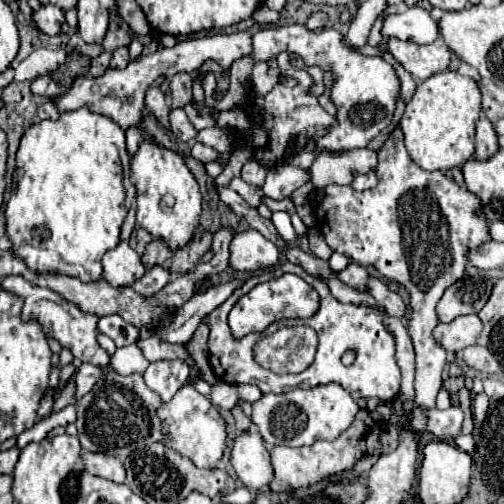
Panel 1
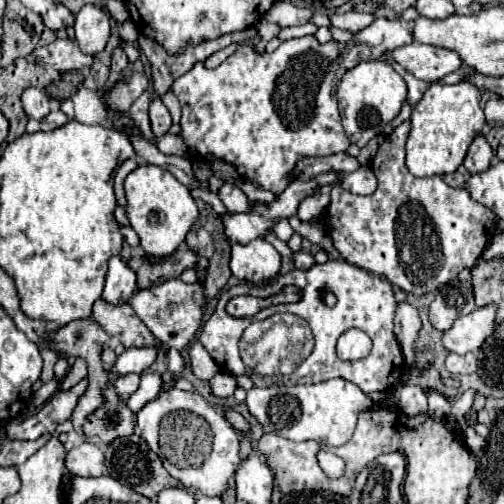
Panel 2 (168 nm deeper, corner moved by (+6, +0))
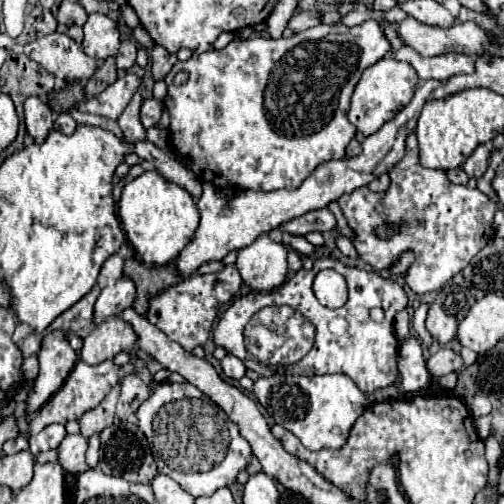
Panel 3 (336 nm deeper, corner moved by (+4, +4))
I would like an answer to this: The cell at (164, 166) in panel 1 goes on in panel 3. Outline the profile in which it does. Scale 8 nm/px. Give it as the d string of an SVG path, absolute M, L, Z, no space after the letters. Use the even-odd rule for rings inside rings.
M146 170L142 176L124 186L118 202L118 216L128 242L146 266L170 264L194 238L200 220L194 198L180 186L166 182L156 170Z

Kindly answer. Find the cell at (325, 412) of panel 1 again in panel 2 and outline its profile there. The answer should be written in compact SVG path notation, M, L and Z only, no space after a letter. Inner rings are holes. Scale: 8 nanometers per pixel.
M334 378L304 386L254 386L252 390L248 390L246 406L248 412L262 424L264 432L268 434L280 434L282 438L294 442L316 440L324 446L342 446L350 440L358 414L372 408L372 400L352 382Z

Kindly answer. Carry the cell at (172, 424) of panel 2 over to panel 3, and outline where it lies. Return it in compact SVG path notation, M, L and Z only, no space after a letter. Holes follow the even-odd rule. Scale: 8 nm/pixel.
M162 382L152 396L138 408L140 430L144 432L158 472L176 480L182 490L198 496L210 496L222 486L232 486L240 470L246 470L252 458L250 444L240 436L238 426L196 386L182 382ZM154 428L154 442L152 442Z

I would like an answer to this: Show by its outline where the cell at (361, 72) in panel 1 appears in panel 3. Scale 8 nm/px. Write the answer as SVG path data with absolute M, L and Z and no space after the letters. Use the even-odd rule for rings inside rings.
M384 56L382 60L378 60L374 66L370 66L362 74L362 80L358 82L358 86L352 94L352 104L350 104L350 110L348 110L350 122L364 136L378 132L384 122L392 120L412 100L418 84L420 84L420 78L408 62L398 62L392 56Z

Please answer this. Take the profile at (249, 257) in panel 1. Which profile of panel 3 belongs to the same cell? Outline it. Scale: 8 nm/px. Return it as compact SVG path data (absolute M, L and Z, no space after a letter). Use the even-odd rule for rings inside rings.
M260 234L254 244L238 250L236 266L240 270L242 280L258 292L270 292L284 284L288 274L286 264L288 248L268 238L268 234Z

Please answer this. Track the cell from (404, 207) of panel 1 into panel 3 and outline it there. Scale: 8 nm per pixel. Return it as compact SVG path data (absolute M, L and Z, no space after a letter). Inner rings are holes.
M410 134L406 140L406 154L404 158L388 172L390 174L390 188L384 194L376 194L370 188L358 188L352 194L344 194L338 204L348 220L348 224L356 230L356 238L354 238L354 246L360 252L360 258L364 262L368 262L372 268L376 270L386 270L402 252L412 250L416 254L414 264L410 266L408 274L404 276L406 284L414 290L414 292L430 292L430 290L440 290L450 278L454 278L462 268L466 268L470 264L470 260L486 246L486 242L492 238L494 228L492 228L492 218L494 212L498 210L498 206L486 196L482 194L478 188L468 188L468 186L460 186L460 184L452 184L446 178L444 170L430 170L420 166L418 160L418 142L416 142L416 134ZM380 224L404 224L404 228L400 228L392 238L388 240L380 240L374 230Z

